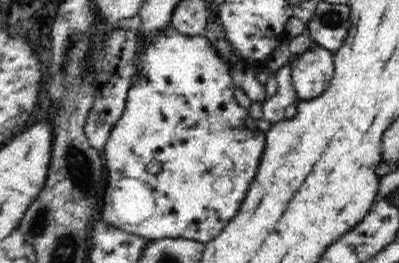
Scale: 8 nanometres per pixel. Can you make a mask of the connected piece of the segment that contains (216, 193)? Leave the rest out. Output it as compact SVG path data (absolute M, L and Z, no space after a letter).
M174 26L160 28L147 42L143 43L137 56L137 68L133 82L128 90L128 98L120 118L110 130L107 144L101 149L106 165L106 177L104 177L103 197L98 209L97 218L108 225L113 225L126 233L137 235L146 240L157 240L162 238L184 238L193 239L203 244L211 242L218 237L232 217L238 213L250 186L256 179L260 167L260 159L266 147L266 134L255 124L246 108L242 108L232 93L234 91L234 80L230 73L231 63L218 57L216 49L211 41L203 35L186 35Z

